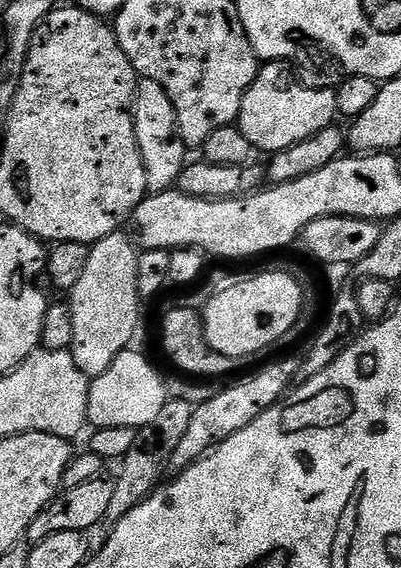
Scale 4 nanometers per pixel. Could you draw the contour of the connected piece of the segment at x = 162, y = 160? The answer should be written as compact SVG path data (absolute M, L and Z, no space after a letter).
M140 78L135 85L133 114L135 116L135 136L141 153L141 161L145 165L145 181L148 192L158 193L172 190L178 184L181 173L189 162L189 156L187 156L189 155L189 148L183 143L183 138L179 132L177 113L173 109L173 101L169 101L169 93L165 93L165 89L161 85L157 85L157 81Z

